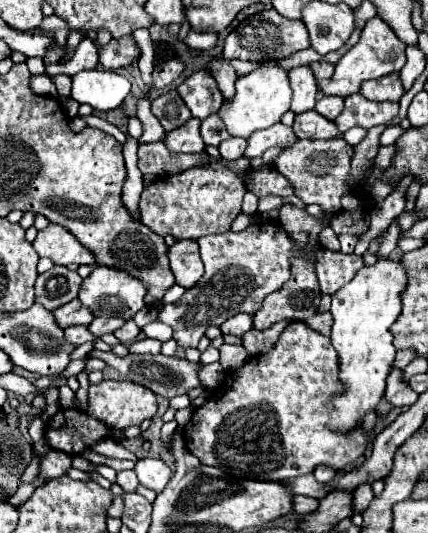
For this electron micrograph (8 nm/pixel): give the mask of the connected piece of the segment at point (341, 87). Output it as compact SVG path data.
M374 16L366 22L362 34L360 34L360 40L356 46L352 46L336 64L336 72L330 80L322 80L318 82L318 88L324 96L350 96L350 94L356 94L360 92L360 86L362 82L366 80L374 80L374 78L380 78L384 74L392 74L392 72L398 72L402 70L404 62L406 62L406 44L402 44L402 40L398 40L398 36L394 36L392 28L380 18L380 16Z

